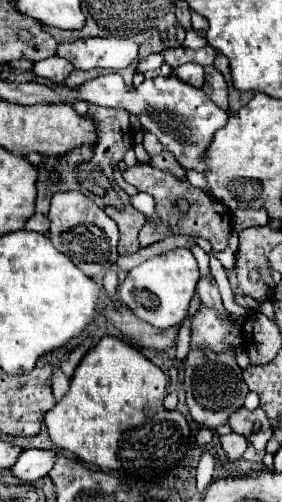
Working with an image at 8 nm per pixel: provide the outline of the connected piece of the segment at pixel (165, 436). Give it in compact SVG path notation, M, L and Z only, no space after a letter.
M105 336L77 366L71 378L71 388L63 400L45 414L49 438L57 448L71 452L81 462L97 466L99 470L113 472L125 480L133 478L135 484L157 484L183 462L185 450L193 450L195 446L185 416L179 410L167 410L163 406L165 390L167 376L161 372L161 368L119 338Z

